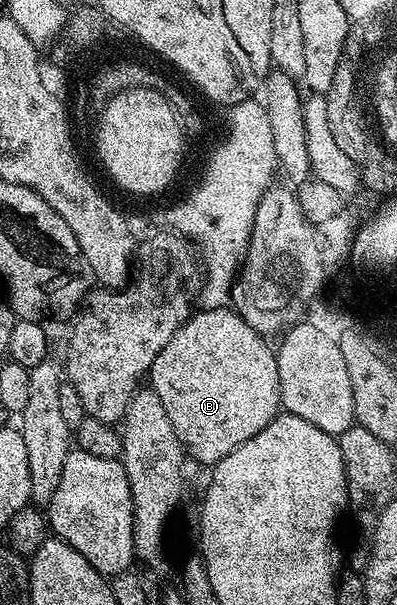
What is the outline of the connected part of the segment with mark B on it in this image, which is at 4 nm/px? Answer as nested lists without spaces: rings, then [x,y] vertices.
[[[222,308],[220,310],[198,309],[198,314],[186,317],[185,321],[171,336],[171,340],[159,352],[159,356],[155,356],[155,360],[151,364],[147,373],[147,382],[151,389],[159,396],[159,400],[163,400],[163,408],[167,408],[167,420],[171,420],[171,428],[175,428],[177,439],[181,441],[182,447],[197,462],[209,462],[215,464],[219,460],[223,460],[223,456],[230,454],[236,446],[243,444],[247,440],[251,440],[251,436],[255,436],[255,432],[259,432],[263,428],[267,428],[267,424],[272,418],[276,418],[282,409],[281,393],[279,392],[279,368],[277,367],[277,355],[274,347],[268,346],[266,339],[259,332],[255,332],[255,328],[251,328],[251,324],[247,324],[239,317],[237,311],[232,308]]]

